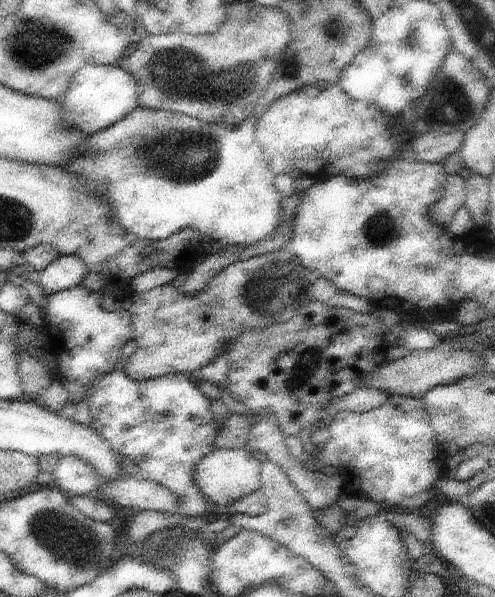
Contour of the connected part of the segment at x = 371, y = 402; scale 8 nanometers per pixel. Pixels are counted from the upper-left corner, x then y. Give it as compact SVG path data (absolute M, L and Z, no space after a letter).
M361 386L353 392L340 396L340 398L331 399L326 408L332 416L339 411L364 413L381 406L388 399L388 396L387 393L374 388Z

